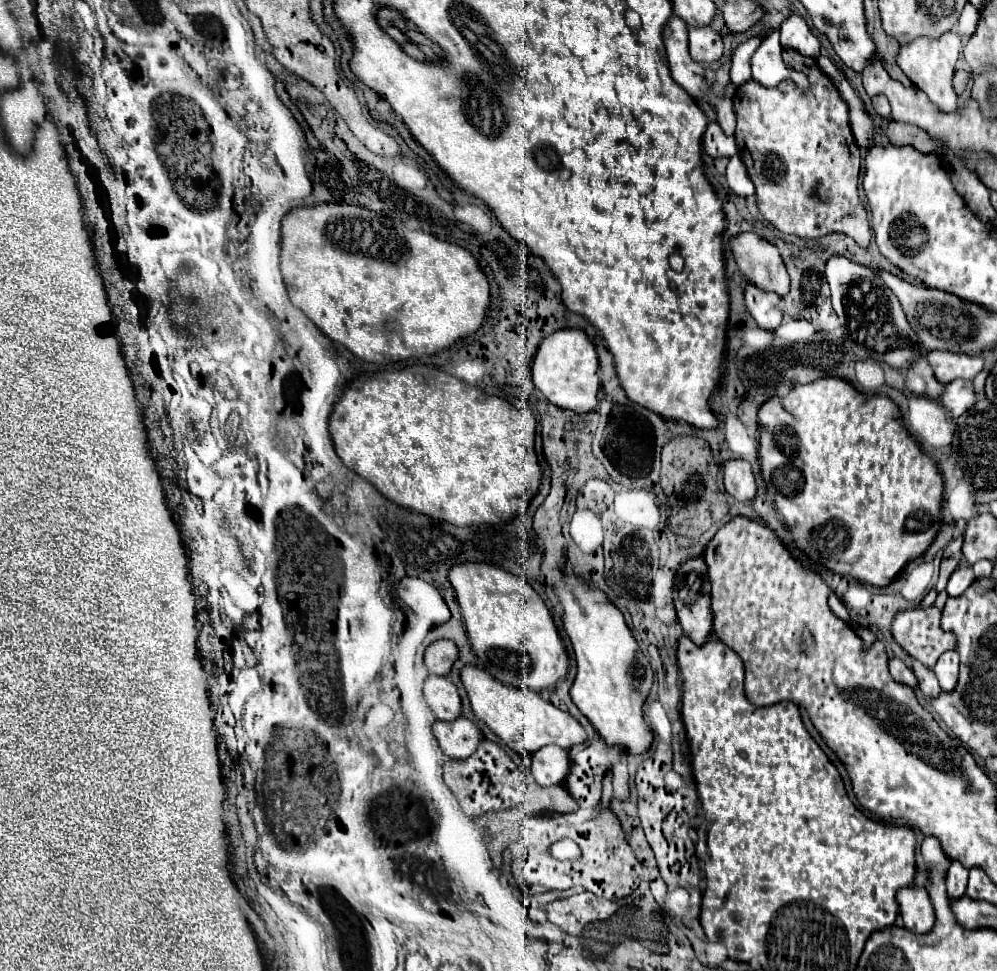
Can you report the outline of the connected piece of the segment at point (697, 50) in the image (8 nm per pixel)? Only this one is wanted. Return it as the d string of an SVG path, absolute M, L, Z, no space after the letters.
M711 27L707 29L689 29L689 53L691 59L709 67L719 61L723 55L723 41Z

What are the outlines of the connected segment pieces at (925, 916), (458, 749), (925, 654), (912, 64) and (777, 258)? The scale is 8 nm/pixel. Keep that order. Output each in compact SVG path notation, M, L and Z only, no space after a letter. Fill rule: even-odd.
M905 887L897 891L897 901L901 907L901 917L907 929L925 933L931 931L935 923L935 913L933 905L929 901L929 893L925 887Z
M459 717L451 723L435 721L433 733L435 733L443 753L451 759L471 757L471 753L477 751L477 745L481 741L481 733L479 733L477 725L465 717Z
M917 607L897 613L891 625L893 639L901 649L927 667L933 667L947 649L955 649L955 637L941 629L939 617L941 613L935 607Z
M965 5L961 21L963 21L963 29L957 31L949 31L945 33L945 37L939 39L927 39L927 37L919 37L913 43L905 45L899 49L897 55L897 63L903 69L903 73L913 81L913 83L931 83L931 85L951 85L951 77L955 73L955 65L957 59L965 47L965 43L969 41L969 37L973 35L975 27L977 27L977 11L973 5Z
M739 233L731 239L731 253L739 271L755 285L777 295L789 293L789 275L779 249L757 233Z

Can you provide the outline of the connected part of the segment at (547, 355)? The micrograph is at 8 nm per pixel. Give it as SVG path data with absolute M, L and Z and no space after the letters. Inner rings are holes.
M557 329L545 335L533 357L533 383L535 387L557 407L571 409L575 413L593 411L597 405L597 353L589 337L579 329Z

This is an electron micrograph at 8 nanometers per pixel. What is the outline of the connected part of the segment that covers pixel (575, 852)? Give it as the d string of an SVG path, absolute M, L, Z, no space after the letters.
M559 839L559 841L551 843L549 853L561 861L579 861L581 859L581 849L571 839Z

